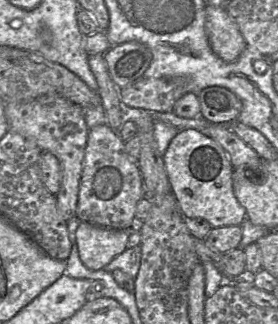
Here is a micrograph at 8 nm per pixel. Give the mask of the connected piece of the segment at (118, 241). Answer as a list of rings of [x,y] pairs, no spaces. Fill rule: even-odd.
[[[80,221],[75,232],[79,257],[91,270],[103,269],[113,258],[125,251],[129,234]]]

